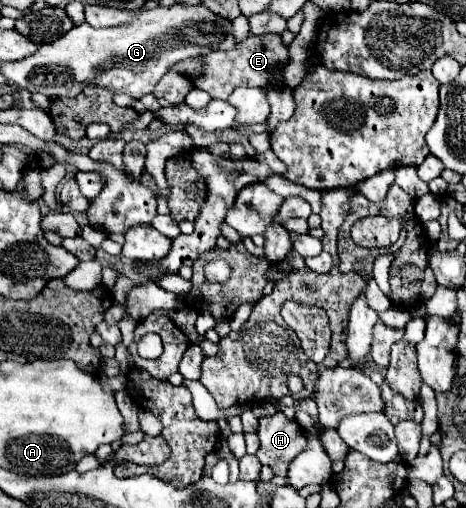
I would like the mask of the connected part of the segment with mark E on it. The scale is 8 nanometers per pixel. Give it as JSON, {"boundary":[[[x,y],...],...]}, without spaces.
{"boundary":[[[250,35],[244,43],[240,43],[232,51],[214,51],[206,57],[194,57],[180,61],[172,67],[172,71],[182,73],[194,81],[194,85],[202,91],[206,91],[212,99],[226,101],[228,95],[236,87],[266,87],[270,83],[282,81],[282,61],[288,61],[288,47],[280,43],[278,35],[266,35],[266,37],[254,37]]]}

